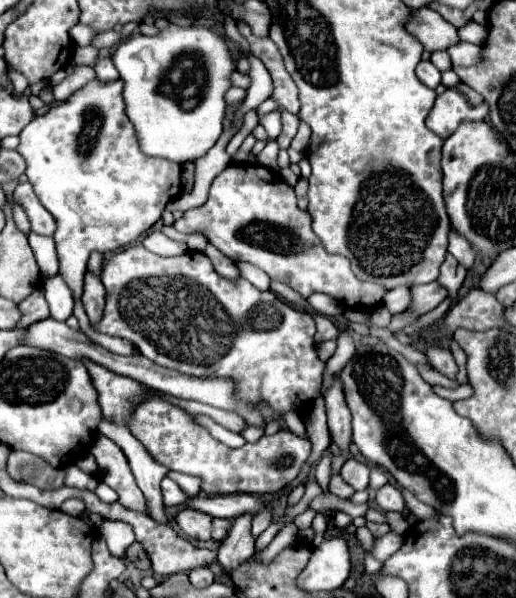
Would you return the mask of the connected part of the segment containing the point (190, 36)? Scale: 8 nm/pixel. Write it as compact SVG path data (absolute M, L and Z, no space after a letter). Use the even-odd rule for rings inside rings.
M170 24L158 36L134 34L126 38L118 44L112 60L120 72L120 78L124 80L126 114L136 128L136 136L144 154L186 164L202 158L216 144L222 132L222 118L226 110L224 92L230 88L228 76L234 72L232 54L218 34L214 34L210 28ZM182 56L198 56L206 72L206 84L202 86L196 108L192 110L182 110L176 98L160 92L162 78L166 78L166 74Z

